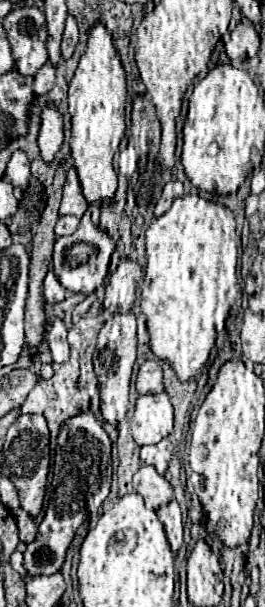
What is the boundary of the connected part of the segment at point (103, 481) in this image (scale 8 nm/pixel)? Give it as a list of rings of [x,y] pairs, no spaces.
[[[88,410],[70,418],[58,436],[54,456],[54,500],[48,504],[34,542],[24,552],[24,568],[28,576],[50,576],[62,570],[66,550],[82,522],[90,516],[88,504],[102,504],[110,492],[112,480],[112,442],[102,428],[102,422]]]

